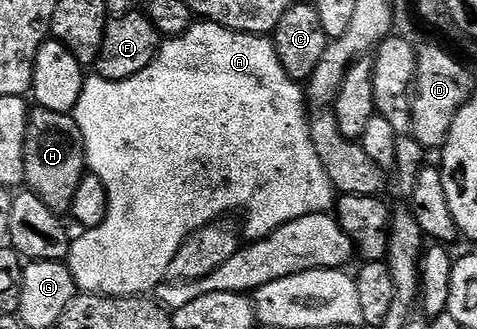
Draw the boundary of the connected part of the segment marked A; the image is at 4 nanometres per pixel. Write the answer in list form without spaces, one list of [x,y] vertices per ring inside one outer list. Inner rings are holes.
[[[206,21],[192,22],[190,29],[183,35],[168,38],[159,48],[159,54],[141,73],[129,77],[125,81],[109,81],[98,77],[88,78],[83,85],[83,92],[74,109],[74,117],[83,134],[83,144],[87,150],[87,166],[90,174],[103,182],[107,194],[107,215],[103,223],[91,230],[84,230],[80,239],[76,238],[67,254],[66,264],[71,268],[76,288],[89,295],[115,296],[146,296],[154,292],[160,283],[167,279],[169,264],[177,257],[177,249],[195,231],[200,231],[209,223],[222,220],[230,211],[240,207],[245,214],[251,215],[248,221],[247,239],[262,239],[265,231],[263,219],[286,221],[327,213],[336,206],[337,192],[331,186],[325,173],[325,165],[321,165],[321,157],[317,157],[317,149],[313,149],[308,104],[305,102],[305,91],[296,80],[285,73],[281,61],[277,57],[277,49],[270,38],[261,35],[246,35],[244,31],[231,31],[216,23]]]

